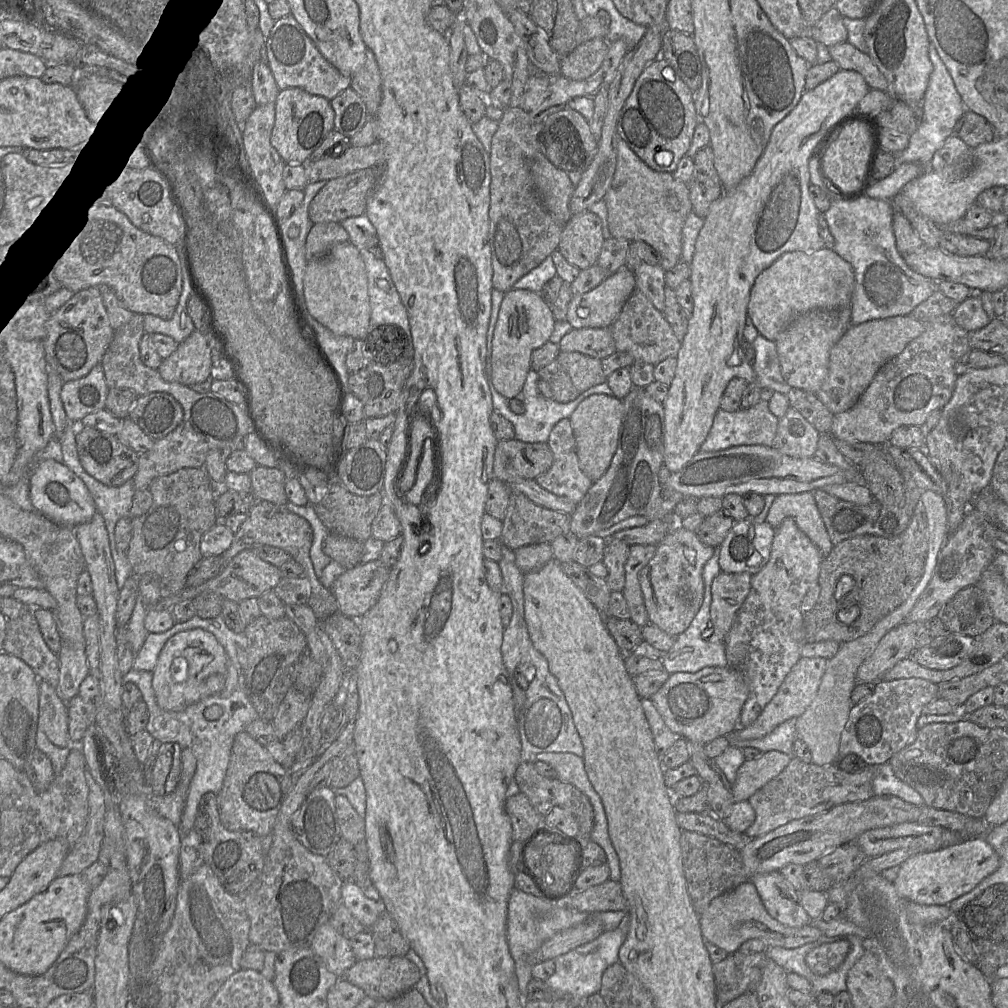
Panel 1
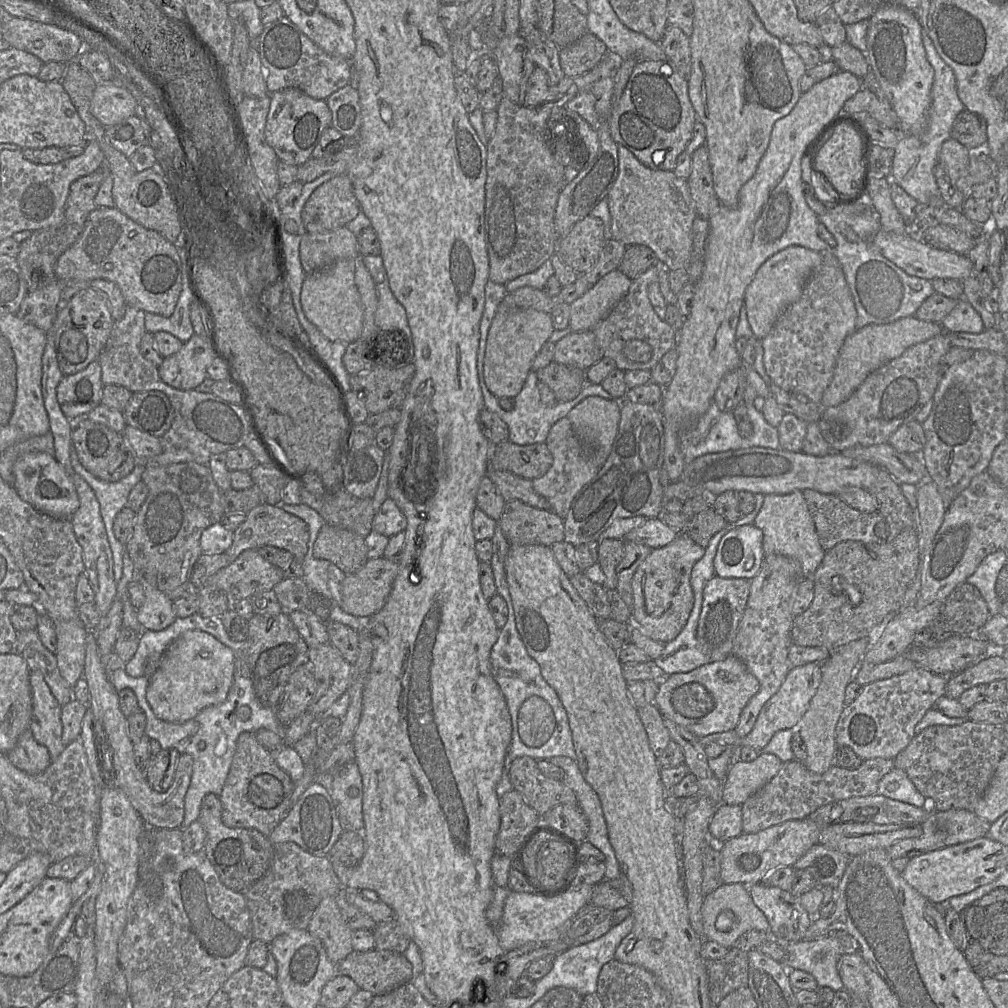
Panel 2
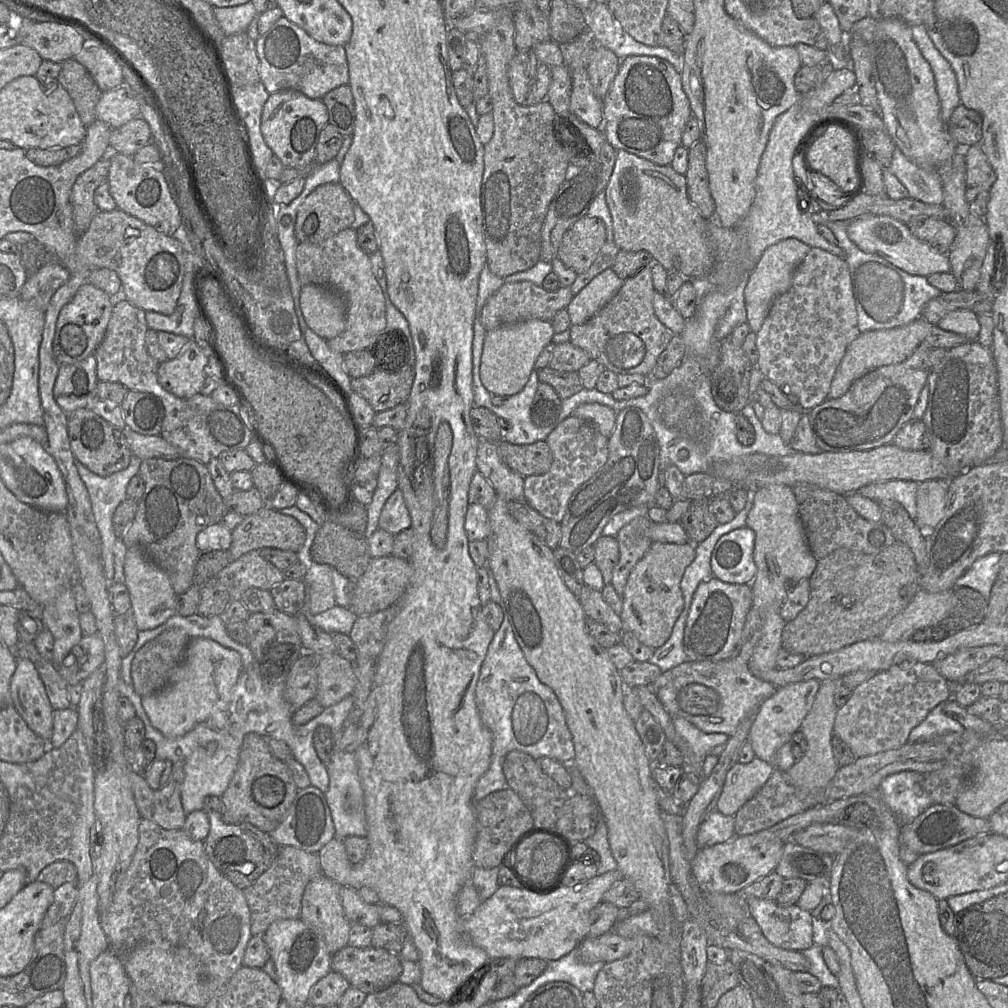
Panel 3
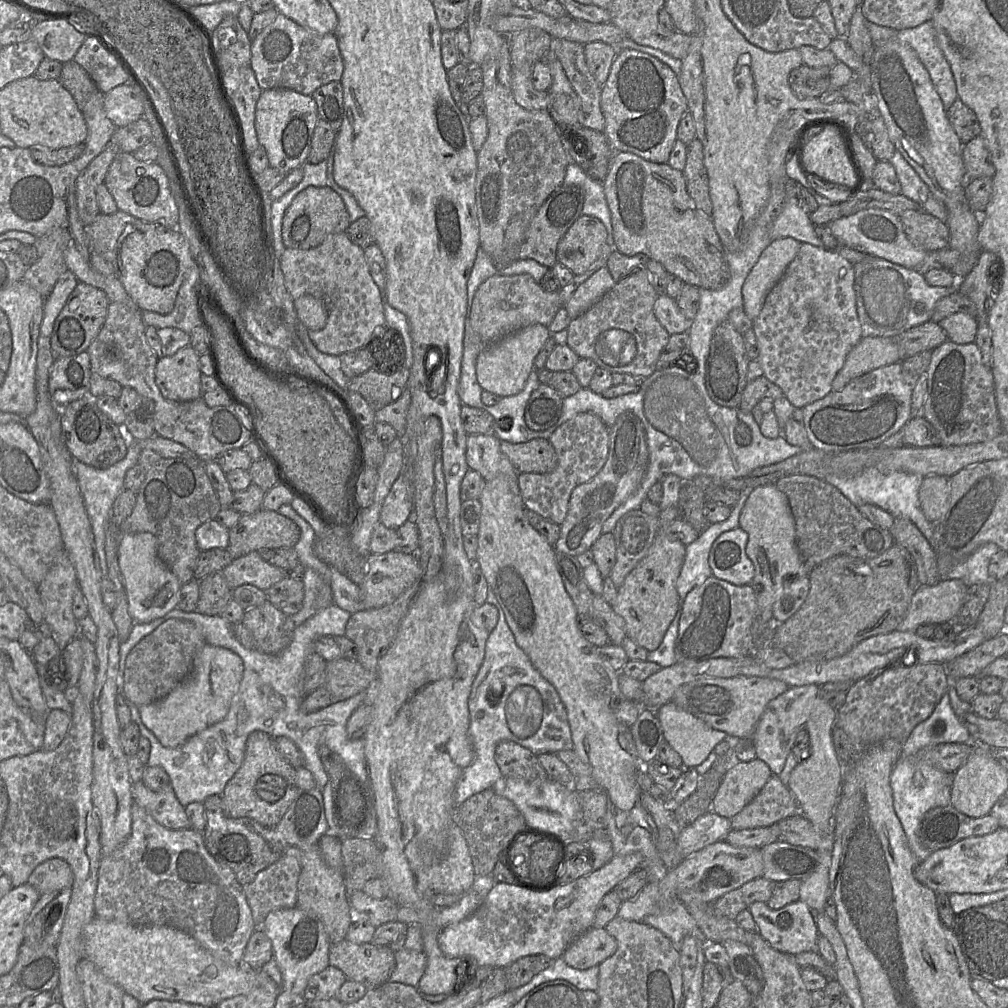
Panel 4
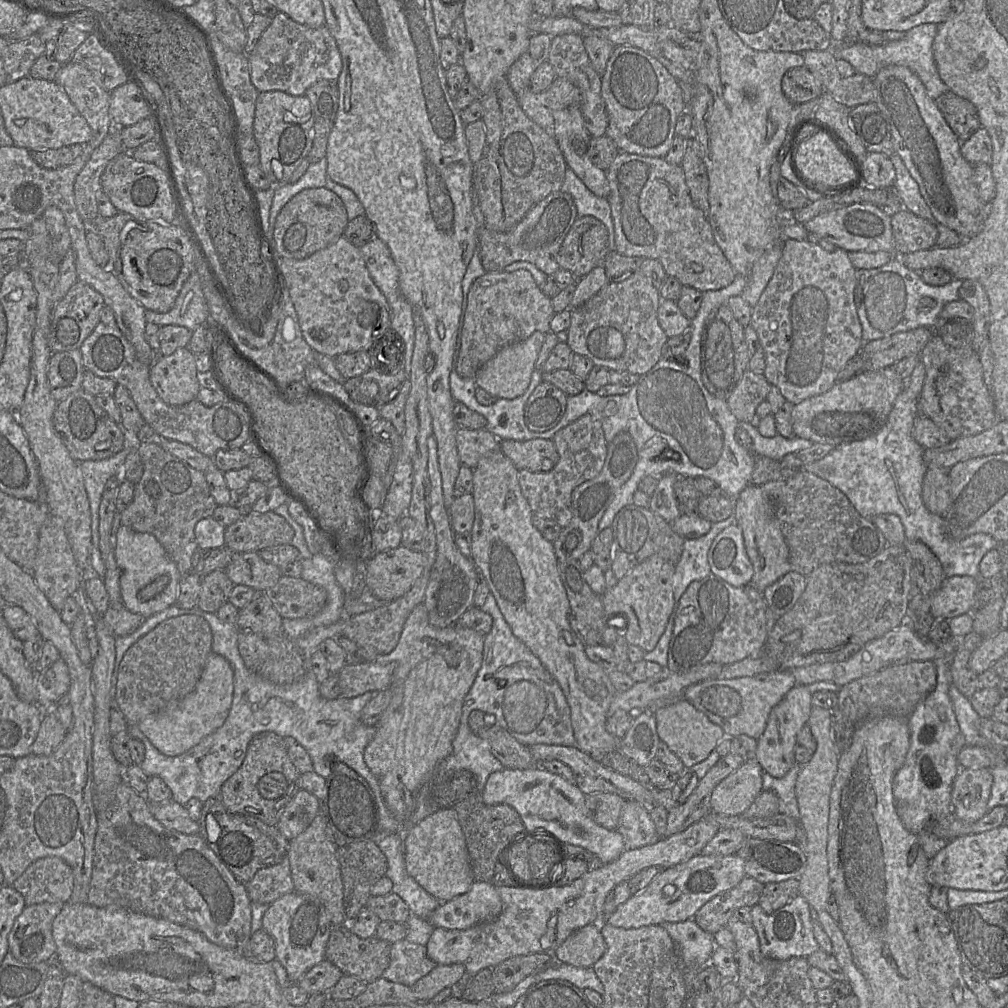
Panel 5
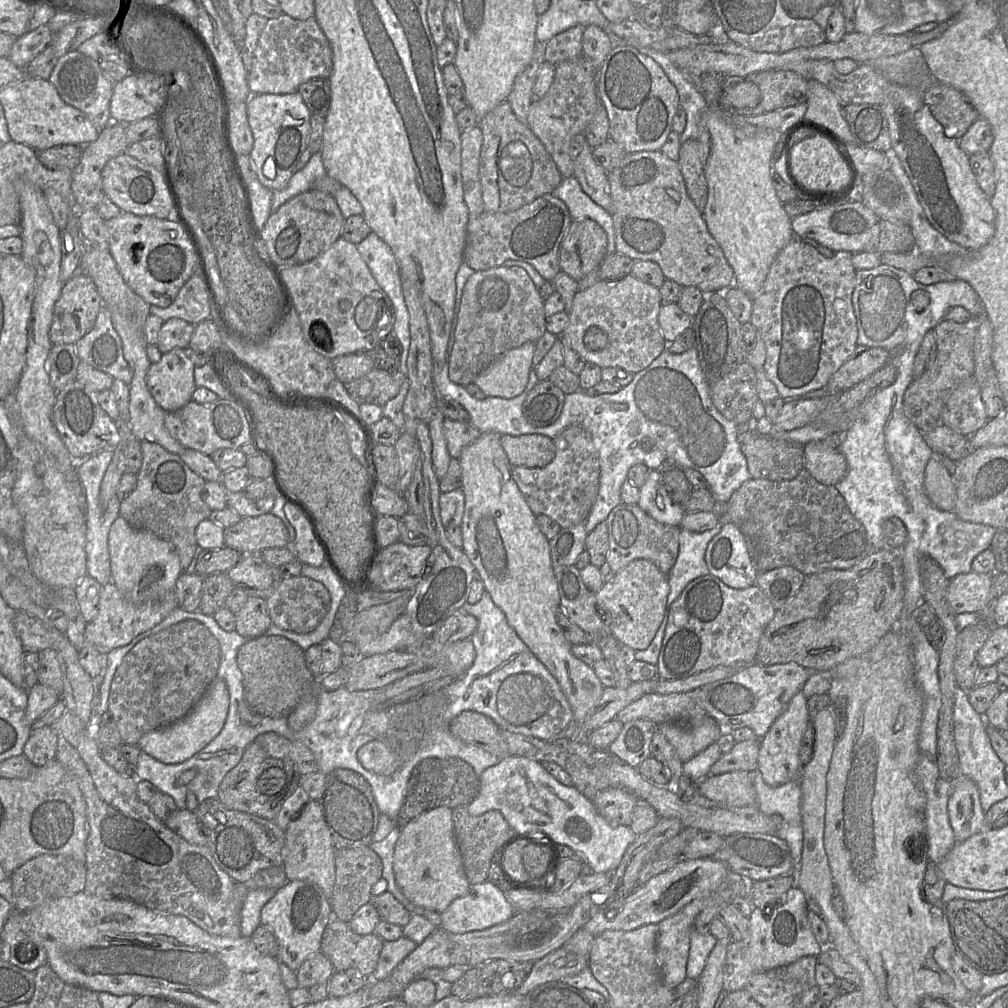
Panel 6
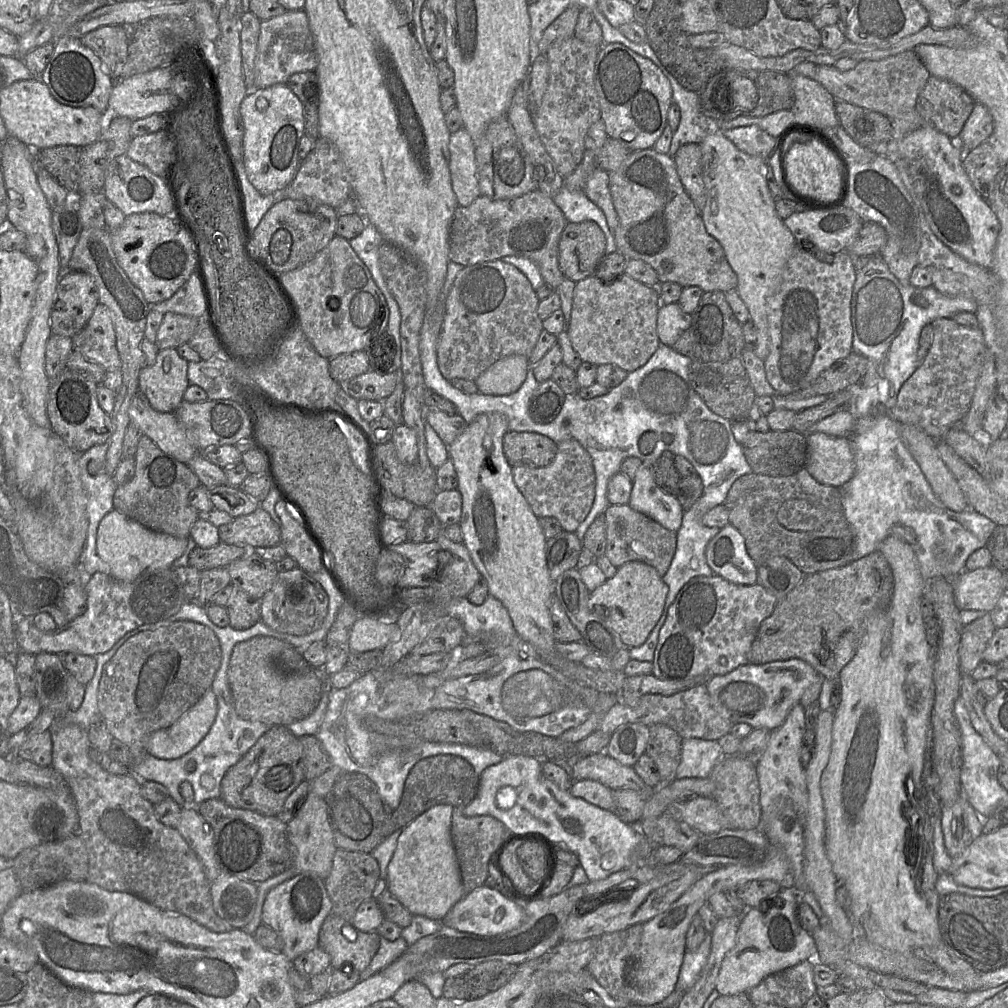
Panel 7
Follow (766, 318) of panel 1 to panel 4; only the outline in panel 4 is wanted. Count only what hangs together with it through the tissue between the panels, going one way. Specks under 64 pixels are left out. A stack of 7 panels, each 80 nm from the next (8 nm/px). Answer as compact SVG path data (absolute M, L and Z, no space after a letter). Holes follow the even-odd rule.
M791 237L776 238L762 251L742 286L743 309L751 320L759 315L767 294L783 276L800 244Z

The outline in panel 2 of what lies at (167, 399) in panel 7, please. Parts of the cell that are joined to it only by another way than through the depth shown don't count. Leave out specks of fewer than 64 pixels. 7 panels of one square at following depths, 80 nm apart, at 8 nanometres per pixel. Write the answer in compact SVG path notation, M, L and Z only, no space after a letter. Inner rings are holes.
M208 333L207 338L193 334L175 354L164 358L158 367L161 380L178 390L194 390L207 376L207 368L217 357Z

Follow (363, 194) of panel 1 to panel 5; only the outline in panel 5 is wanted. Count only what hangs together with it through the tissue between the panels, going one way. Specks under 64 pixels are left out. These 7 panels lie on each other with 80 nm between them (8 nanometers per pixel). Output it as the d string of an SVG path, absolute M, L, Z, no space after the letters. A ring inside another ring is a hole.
M326 187L303 189L280 210L273 228L278 257L301 260L335 243L348 223L342 200Z

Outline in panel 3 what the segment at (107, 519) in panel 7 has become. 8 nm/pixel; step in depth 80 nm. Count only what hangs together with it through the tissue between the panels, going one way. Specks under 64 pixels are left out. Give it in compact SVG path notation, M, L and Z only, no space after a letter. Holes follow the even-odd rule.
M137 547L127 548L124 561L124 584L129 591L131 610L139 631L154 629L176 614L177 595L168 575L149 561Z

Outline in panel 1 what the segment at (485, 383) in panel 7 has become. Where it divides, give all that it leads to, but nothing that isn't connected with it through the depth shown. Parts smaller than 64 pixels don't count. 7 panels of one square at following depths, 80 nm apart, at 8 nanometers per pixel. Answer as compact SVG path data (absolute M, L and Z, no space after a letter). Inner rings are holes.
M513 288L505 293L492 338L491 379L497 392L507 400L515 399L522 391L532 354L549 340L555 321L541 293Z

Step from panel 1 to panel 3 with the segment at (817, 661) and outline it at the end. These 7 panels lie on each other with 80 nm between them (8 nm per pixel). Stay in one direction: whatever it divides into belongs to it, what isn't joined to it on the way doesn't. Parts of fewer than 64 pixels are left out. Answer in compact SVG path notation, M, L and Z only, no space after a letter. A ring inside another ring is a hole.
M810 679L779 687L774 695L760 705L753 715L753 725L748 735L748 741L757 758L776 768L778 750L785 743L790 742L793 735L800 729L804 718L814 703L820 683L817 679ZM672 716L676 732L693 750L694 754L703 760L715 746L726 744L729 736L725 733L705 733L691 722L679 716Z

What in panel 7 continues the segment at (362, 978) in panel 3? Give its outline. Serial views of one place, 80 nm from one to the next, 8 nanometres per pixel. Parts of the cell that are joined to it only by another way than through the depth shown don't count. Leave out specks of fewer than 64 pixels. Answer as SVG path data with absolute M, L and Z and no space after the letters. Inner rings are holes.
M331 913L320 927L318 945L329 955L333 969L352 966L363 972L376 954L380 939L376 931L360 931L351 921Z

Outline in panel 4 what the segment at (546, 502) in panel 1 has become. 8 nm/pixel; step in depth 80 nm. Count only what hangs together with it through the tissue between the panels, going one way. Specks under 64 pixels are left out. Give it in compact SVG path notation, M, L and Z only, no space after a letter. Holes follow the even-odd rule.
M494 434L467 436L466 462L469 469L478 472L485 481L516 471L502 453L500 443L501 441Z

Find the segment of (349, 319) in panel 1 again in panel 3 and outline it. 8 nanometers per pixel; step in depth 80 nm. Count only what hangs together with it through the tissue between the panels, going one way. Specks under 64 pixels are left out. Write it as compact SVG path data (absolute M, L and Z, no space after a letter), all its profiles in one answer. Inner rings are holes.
M314 284L301 286L299 305L307 326L321 338L328 340L343 332L346 307L334 291Z

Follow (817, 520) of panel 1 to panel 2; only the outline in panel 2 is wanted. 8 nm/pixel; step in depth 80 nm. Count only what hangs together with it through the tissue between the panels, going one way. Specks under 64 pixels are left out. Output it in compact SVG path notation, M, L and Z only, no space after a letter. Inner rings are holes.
M802 491L789 494L768 494L764 496L763 504L758 512L754 526L763 533L764 555L783 555L794 560L801 569L801 579L812 578L821 564L825 552L821 547Z

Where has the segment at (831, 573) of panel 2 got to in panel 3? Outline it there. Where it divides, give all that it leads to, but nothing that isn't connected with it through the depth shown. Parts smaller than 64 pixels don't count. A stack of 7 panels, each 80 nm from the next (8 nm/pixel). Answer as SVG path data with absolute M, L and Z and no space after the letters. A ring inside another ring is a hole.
M896 540L876 554L837 549L818 560L809 582L809 602L782 631L782 648L806 658L879 637L920 589L914 554Z

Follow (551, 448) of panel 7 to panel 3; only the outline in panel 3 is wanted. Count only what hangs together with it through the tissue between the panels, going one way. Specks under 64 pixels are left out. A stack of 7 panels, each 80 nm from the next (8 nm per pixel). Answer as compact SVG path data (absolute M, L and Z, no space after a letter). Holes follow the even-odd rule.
M506 441L497 443L502 461L522 477L542 475L553 462L552 452L546 441L515 445Z

